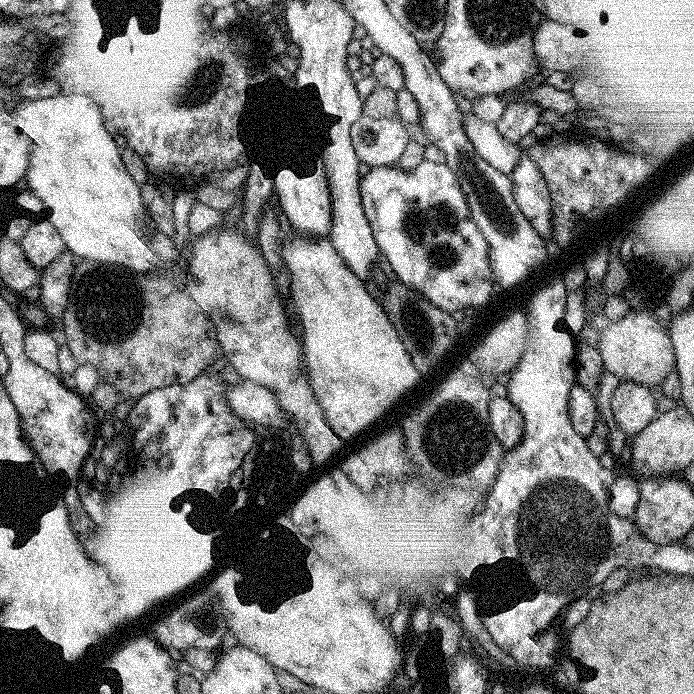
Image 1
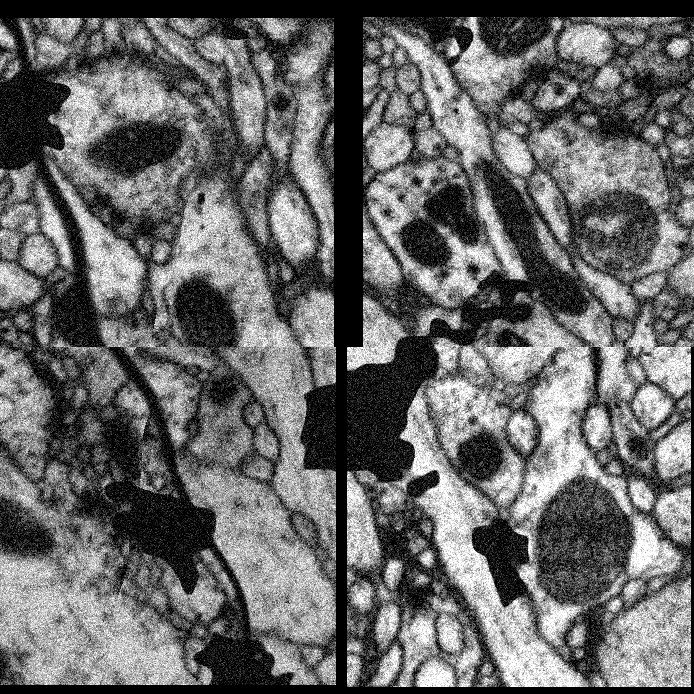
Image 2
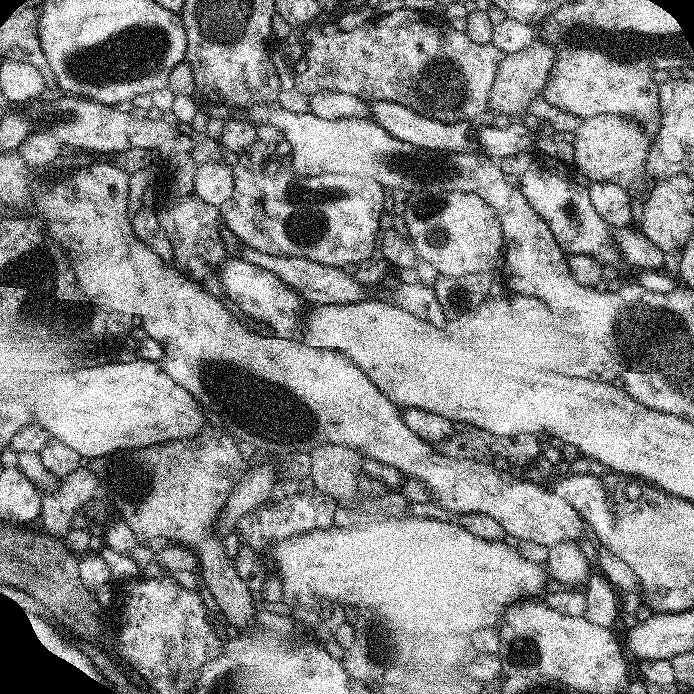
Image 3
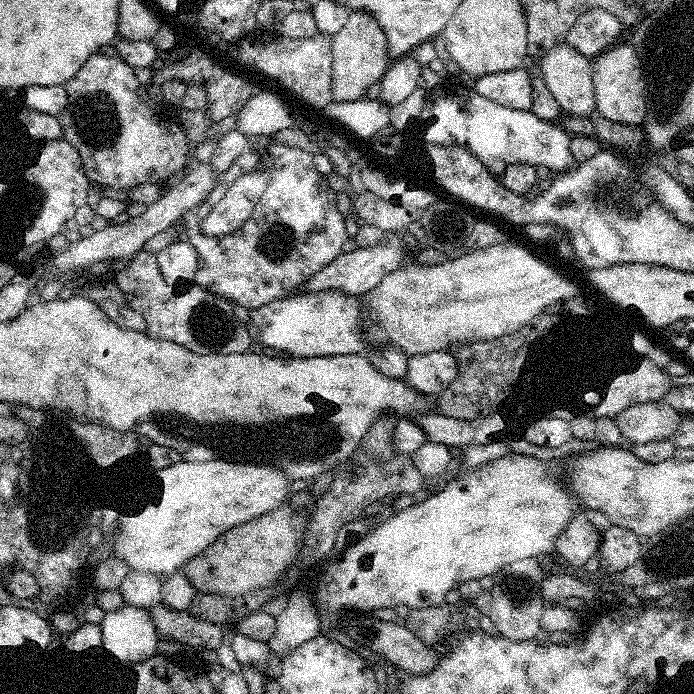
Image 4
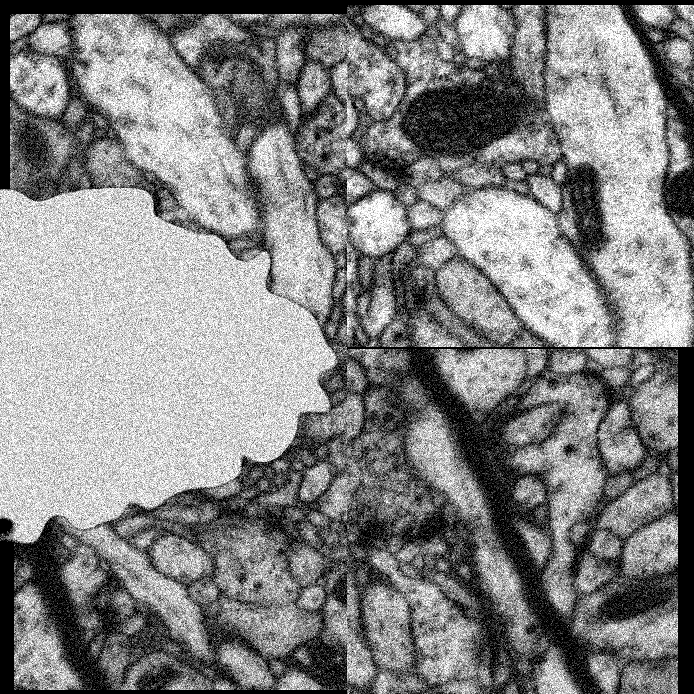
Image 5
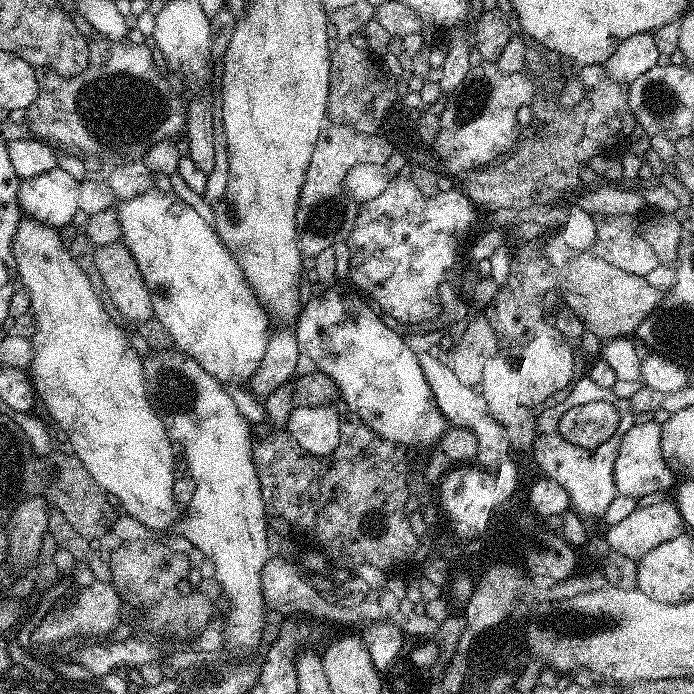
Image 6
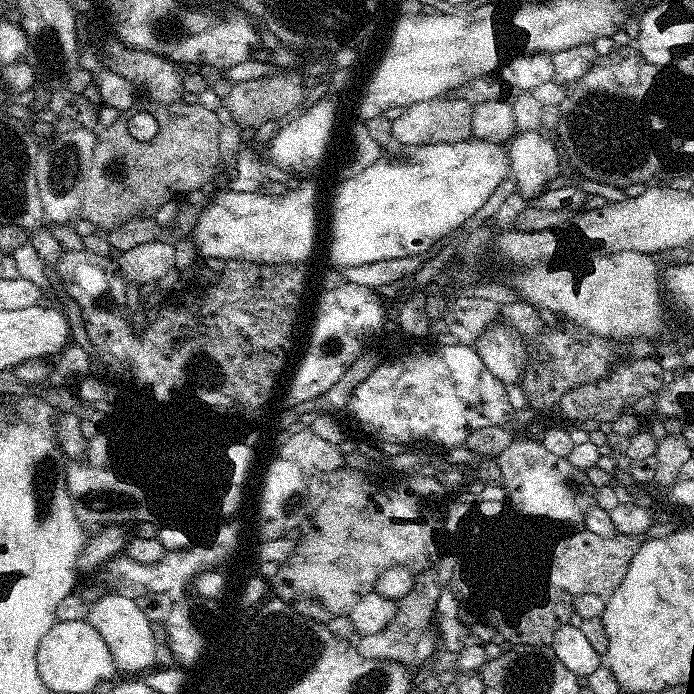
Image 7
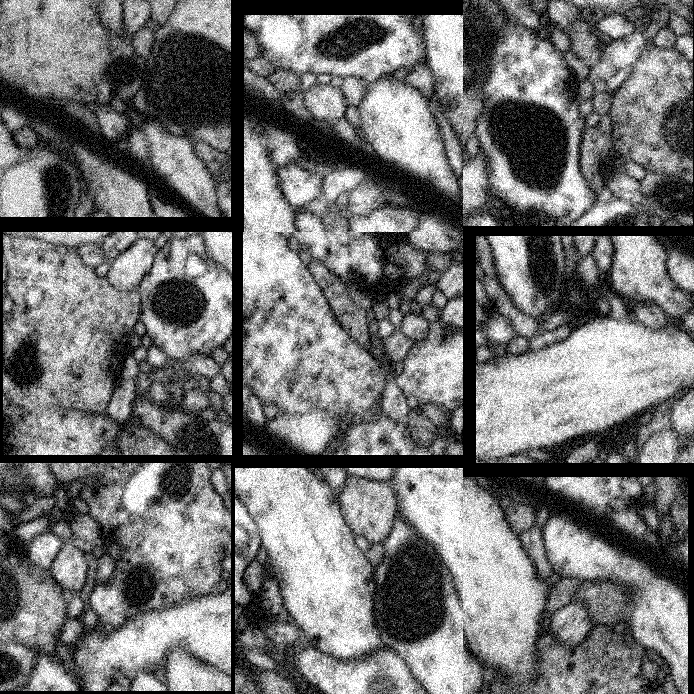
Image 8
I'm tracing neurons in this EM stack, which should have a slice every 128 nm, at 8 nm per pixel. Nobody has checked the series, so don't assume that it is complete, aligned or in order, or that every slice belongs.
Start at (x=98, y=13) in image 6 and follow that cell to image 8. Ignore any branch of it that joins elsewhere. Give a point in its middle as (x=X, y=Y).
(x=327, y=103)

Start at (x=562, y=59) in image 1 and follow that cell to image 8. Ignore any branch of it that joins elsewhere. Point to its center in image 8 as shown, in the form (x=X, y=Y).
(x=127, y=271)

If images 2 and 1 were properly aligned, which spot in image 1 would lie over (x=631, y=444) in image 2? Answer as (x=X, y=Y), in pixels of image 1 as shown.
(x=609, y=441)

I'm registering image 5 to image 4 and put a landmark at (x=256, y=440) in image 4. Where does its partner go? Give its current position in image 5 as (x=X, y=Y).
(x=597, y=276)

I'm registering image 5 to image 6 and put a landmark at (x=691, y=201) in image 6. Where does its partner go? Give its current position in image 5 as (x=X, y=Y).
(x=321, y=521)

